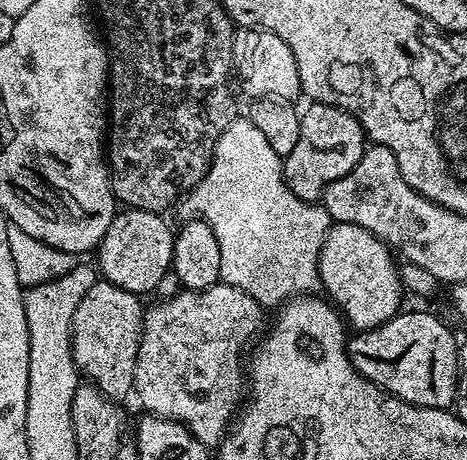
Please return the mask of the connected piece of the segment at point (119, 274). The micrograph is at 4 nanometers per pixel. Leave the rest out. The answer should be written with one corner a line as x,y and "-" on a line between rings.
132,209
118,210
114,215
103,241
95,248
95,266
100,278
106,279
111,285
119,285
119,289
127,289
127,293
135,293
138,297
156,292
163,273
170,271
173,265
174,228
169,228
164,214
156,211
135,211

